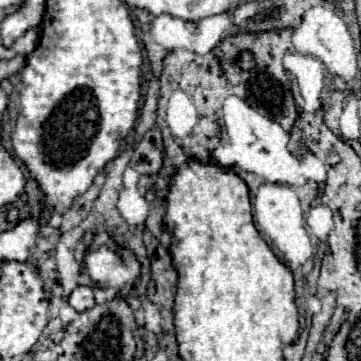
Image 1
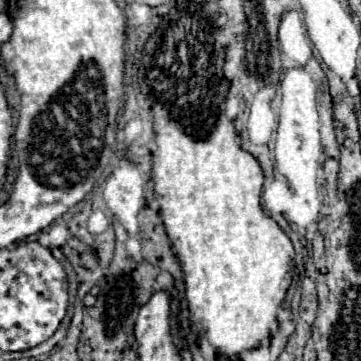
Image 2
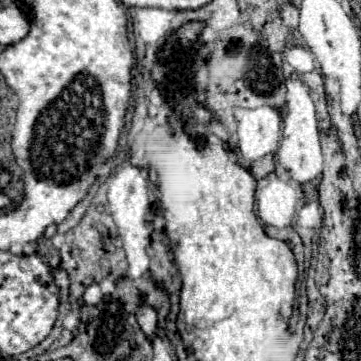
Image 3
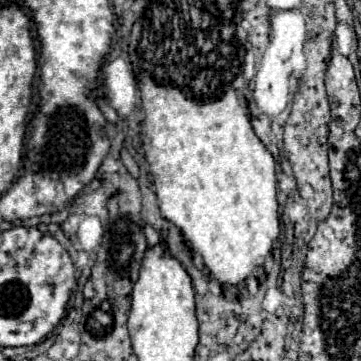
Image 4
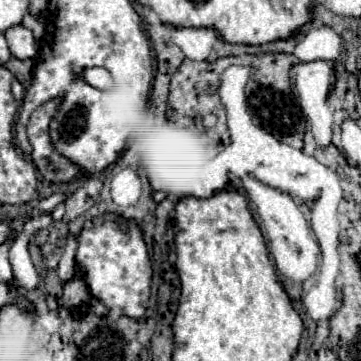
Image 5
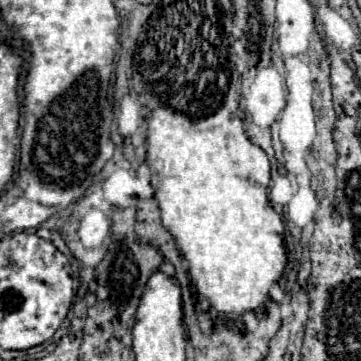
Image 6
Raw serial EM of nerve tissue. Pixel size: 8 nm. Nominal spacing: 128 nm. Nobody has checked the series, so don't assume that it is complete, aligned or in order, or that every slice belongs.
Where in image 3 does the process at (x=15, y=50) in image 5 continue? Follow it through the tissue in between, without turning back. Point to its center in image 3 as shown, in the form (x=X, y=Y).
(x=8, y=26)

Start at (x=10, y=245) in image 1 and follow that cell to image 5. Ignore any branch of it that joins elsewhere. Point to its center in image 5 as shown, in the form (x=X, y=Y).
(x=1, y=271)

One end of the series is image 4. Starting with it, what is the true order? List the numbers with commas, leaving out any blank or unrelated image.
4, 6, 2, 3, 1, 5

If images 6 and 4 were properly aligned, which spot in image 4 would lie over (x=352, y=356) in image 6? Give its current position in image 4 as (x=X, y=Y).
(x=352, y=356)

